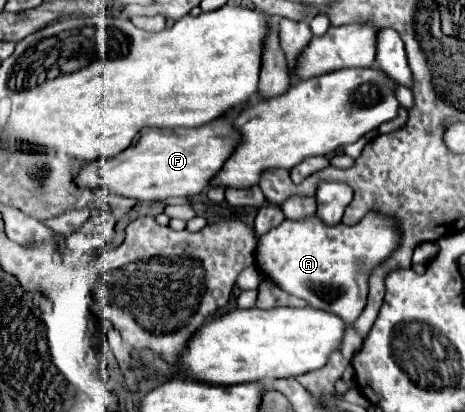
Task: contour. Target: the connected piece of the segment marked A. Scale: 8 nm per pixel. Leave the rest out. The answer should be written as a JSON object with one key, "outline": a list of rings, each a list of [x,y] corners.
{"outline":[[[366,214],[354,226],[346,224],[326,226],[318,216],[310,216],[308,220],[296,220],[296,222],[284,220],[280,226],[264,234],[256,246],[256,262],[266,278],[270,276],[286,292],[304,298],[312,308],[332,312],[340,316],[344,322],[354,322],[366,306],[366,294],[368,294],[366,278],[370,268],[380,264],[384,258],[388,258],[396,246],[398,246],[396,222],[388,216]]]}

